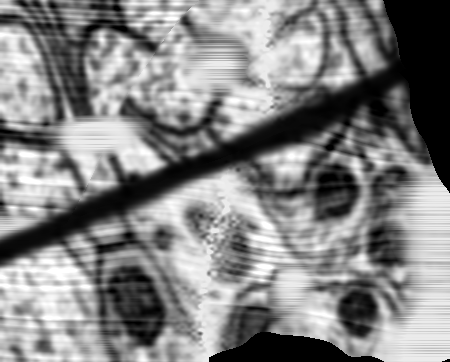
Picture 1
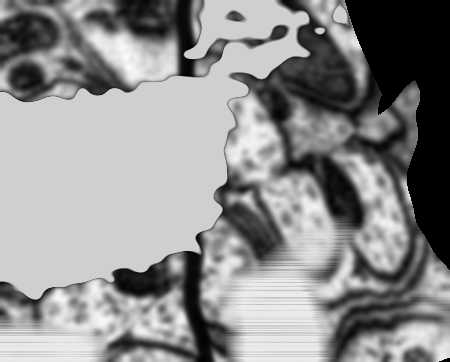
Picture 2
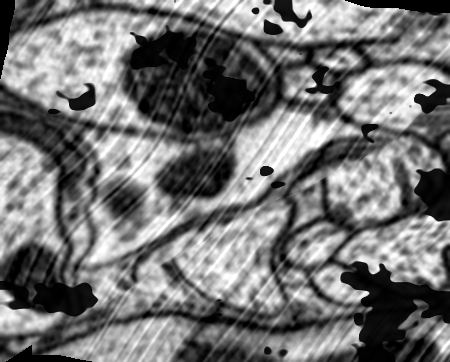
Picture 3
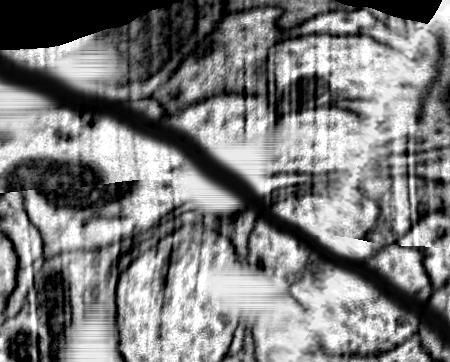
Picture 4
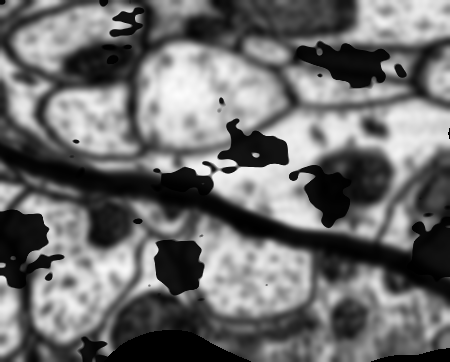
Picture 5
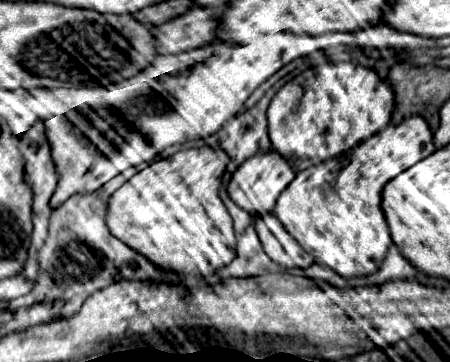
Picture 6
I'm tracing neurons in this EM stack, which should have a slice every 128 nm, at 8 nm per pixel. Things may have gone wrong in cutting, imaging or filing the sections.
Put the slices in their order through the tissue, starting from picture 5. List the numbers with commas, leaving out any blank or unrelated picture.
5, 2, 4, 1, 6, 3

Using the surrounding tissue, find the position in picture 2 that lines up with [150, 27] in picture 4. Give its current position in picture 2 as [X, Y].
[332, 75]

